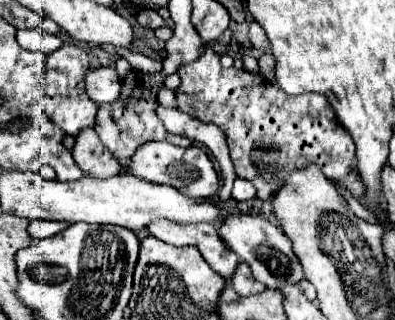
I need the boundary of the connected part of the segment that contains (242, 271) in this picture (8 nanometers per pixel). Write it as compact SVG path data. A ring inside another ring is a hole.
M242 261L234 273L234 277L230 279L230 285L232 289L240 295L240 297L248 297L248 295L256 295L256 293L262 293L266 287L258 281L254 281L252 273L250 273L250 267Z

